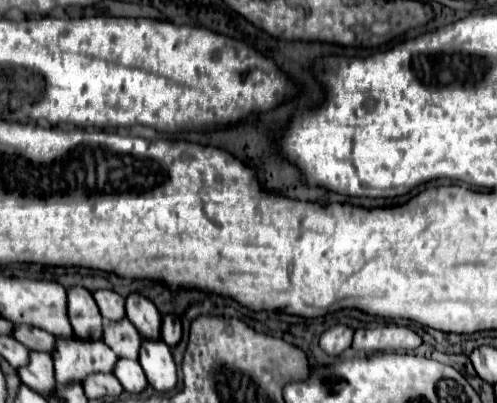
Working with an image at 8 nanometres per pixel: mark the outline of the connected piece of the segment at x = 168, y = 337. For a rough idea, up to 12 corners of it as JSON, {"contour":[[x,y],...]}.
{"contour":[[176,316],[162,318],[162,340],[176,346],[182,324]]}

